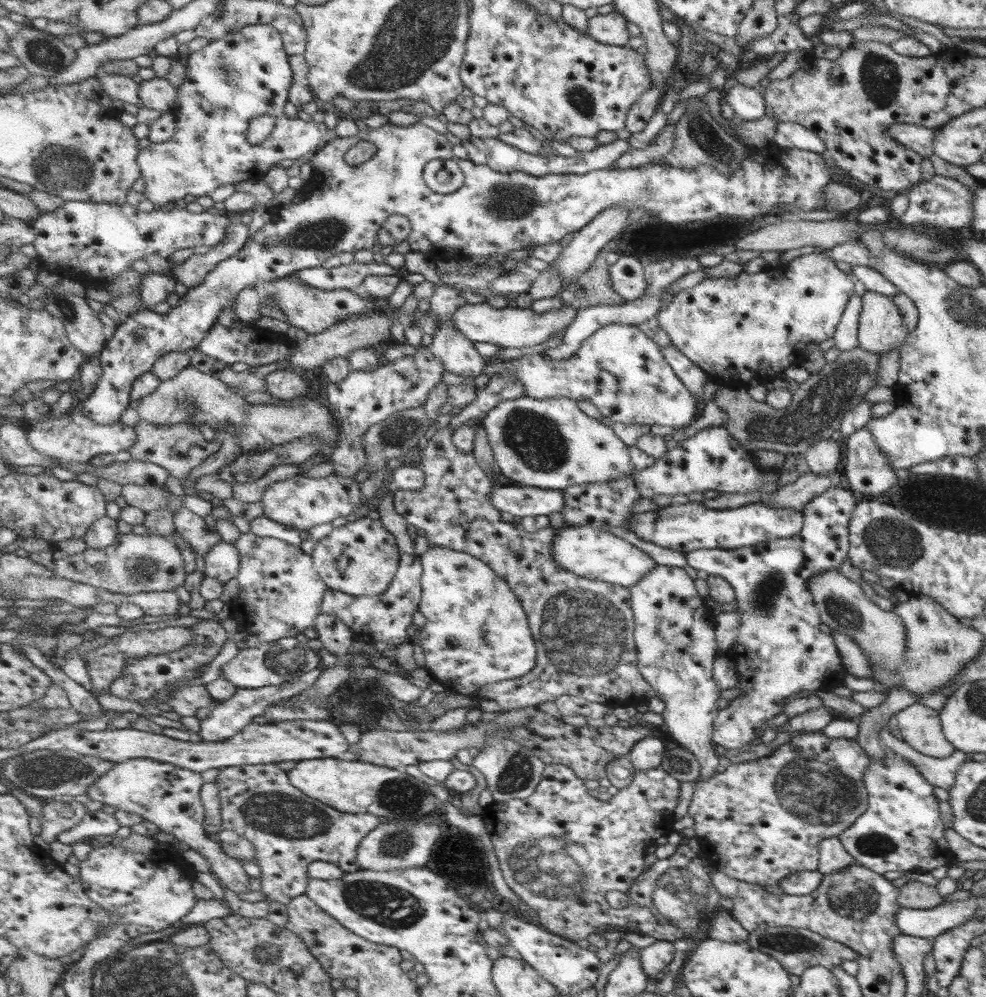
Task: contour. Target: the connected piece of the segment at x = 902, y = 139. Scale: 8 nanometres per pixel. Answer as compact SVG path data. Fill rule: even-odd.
M899 123L888 126L886 132L895 142L915 151L920 157L927 158L933 152L931 128Z

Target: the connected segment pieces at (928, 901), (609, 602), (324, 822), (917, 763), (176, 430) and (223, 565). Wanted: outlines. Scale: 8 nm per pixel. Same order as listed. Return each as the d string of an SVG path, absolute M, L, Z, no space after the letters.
M909 880L898 888L897 899L895 899L897 906L916 910L934 908L942 901L943 897L935 886L925 885L915 880Z
M445 427L434 432L430 440L424 441L422 471L426 474L425 487L422 490L419 490L419 492L415 492L415 490L409 490L409 492L407 492L399 489L395 491L395 508L401 516L405 517L405 520L411 524L411 526L423 530L426 533L425 537L429 545L434 544L434 546L452 548L453 550L457 550L457 552L467 552L468 554L471 554L471 556L475 556L479 558L479 560L484 561L485 564L489 564L489 567L495 573L504 577L504 579L508 581L509 586L513 589L513 592L516 592L516 595L520 597L525 612L528 613L530 627L532 628L532 633L535 637L538 648L538 661L536 667L529 672L528 675L519 678L512 678L511 680L502 680L498 683L491 683L481 687L478 691L465 696L470 696L471 698L474 698L474 700L477 699L479 701L482 699L493 700L497 702L500 709L503 711L505 710L505 712L509 712L507 710L513 711L515 709L537 708L539 704L543 704L544 702L555 703L555 700L564 695L582 697L592 702L599 702L607 705L607 707L610 707L611 709L628 706L634 708L647 706L647 702L651 701L654 697L657 697L658 692L657 689L653 688L653 685L648 680L645 680L645 677L640 673L640 661L635 637L636 619L632 607L632 592L630 591L630 588L625 588L620 584L611 584L603 580L591 580L584 576L577 576L575 573L565 569L565 567L561 567L561 565L555 561L555 557L553 557L552 546L556 534L562 528L557 529L549 525L547 528L539 530L538 532L529 532L524 528L521 522L513 523L501 520L501 510L497 510L497 508L493 506L493 503L491 503L491 492L493 492L495 483L491 483L491 480L487 478L487 474L481 470L481 466L477 464L477 460L475 460L475 456L473 456L472 452L465 453L453 443L453 436L454 432L448 427Z
M277 763L239 765L220 768L216 783L220 790L223 826L225 829L241 833L256 844L256 860L261 868L260 882L264 895L263 902L281 902L289 905L297 896L306 894L312 861L326 860L340 866L346 873L361 870L357 864L358 848L361 841L376 830L383 819L374 814L353 814L341 812L324 801L307 796L298 789L289 775Z
M882 726L878 735L889 750L905 757L932 787L937 786L946 791L951 788L957 769L966 760L966 753L960 750L954 750L949 756L943 758L925 756L925 754L913 750L906 742L887 733L887 726Z
M139 420L135 426L135 432L137 432L137 441L133 449L129 450L131 459L159 464L179 481L186 481L193 468L203 464L211 454L215 454L215 451L221 448L220 441L214 443L205 440L197 424L192 422L155 426L155 424L149 424L149 421Z
M222 540L215 547L211 547L205 561L207 577L216 578L225 583L240 574L241 558L239 549L234 544Z

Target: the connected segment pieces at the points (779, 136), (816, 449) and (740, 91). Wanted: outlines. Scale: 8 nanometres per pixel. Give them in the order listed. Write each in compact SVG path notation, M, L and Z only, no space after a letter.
M778 122L772 141L781 148L798 148L821 154L826 148L822 140L803 128L800 124L792 122Z
M833 438L811 444L802 455L807 464L807 470L815 474L837 471L837 465L841 459L841 452Z
M731 82L725 94L725 104L734 112L734 117L740 120L757 120L764 115L765 100L756 88L747 88L736 82Z

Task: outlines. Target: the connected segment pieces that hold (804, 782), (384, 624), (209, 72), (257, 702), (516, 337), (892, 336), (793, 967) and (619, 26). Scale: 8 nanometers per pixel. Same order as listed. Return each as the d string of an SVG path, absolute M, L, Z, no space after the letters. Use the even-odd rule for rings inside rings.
M821 731L793 733L788 743L771 745L773 750L765 756L730 763L709 780L697 780L688 812L694 819L695 837L702 844L700 856L725 876L760 886L778 884L784 876L794 872L816 870L818 842L837 836L866 809L867 793L862 774L870 761L854 739L833 739Z
M402 554L396 578L383 594L358 597L330 588L322 604L322 613L342 618L359 642L373 645L385 642L388 647L409 642L407 630L413 624L413 614L420 610L423 572L420 556Z
M253 24L253 26L244 27L241 31L231 32L222 37L216 38L213 42L209 42L207 45L202 47L197 51L191 51L187 59L187 69L185 69L185 76L183 79L183 84L179 86L177 90L178 105L173 112L176 116L177 121L177 132L175 136L163 143L151 143L142 149L140 156L138 156L138 162L141 167L142 177L145 180L145 189L143 193L148 195L148 197L156 204L157 208L171 207L175 200L183 200L187 195L193 196L208 196L211 192L215 192L219 186L223 184L237 184L243 183L245 181L261 181L263 180L265 174L270 168L278 165L281 160L296 160L297 158L310 157L313 152L318 150L327 139L327 134L329 134L329 128L325 126L324 123L319 123L315 121L307 121L305 119L289 118L285 114L285 105L289 100L289 88L293 84L293 69L290 62L291 55L287 52L284 45L284 40L281 33L271 24ZM268 114L269 116L274 116L276 118L275 130L271 133L269 138L263 140L263 142L253 144L248 139L248 132L250 129L250 122L257 118L258 116L263 116Z
M321 666L311 672L297 675L293 680L284 682L280 685L267 685L263 688L238 688L232 697L225 700L221 706L211 708L210 714L200 721L201 729L199 735L201 740L206 740L207 742L219 742L235 736L246 726L253 723L253 718L255 718L255 716L264 716L265 711L271 707L271 704L301 694L308 688L313 688L315 683L318 682L319 677L323 674L323 671L324 666Z
M488 303L467 304L454 314L456 327L473 342L489 342L501 347L523 348L547 342L556 332L566 328L576 319L578 308L565 303L562 309L539 313L534 308L522 309L519 306L495 308Z
M865 291L860 296L860 303L856 336L858 346L878 355L897 350L909 334L892 298Z
M789 926L770 927L765 930L755 930L748 934L746 939L749 948L759 950L773 957L781 964L781 968L789 975L801 977L801 973L805 968L813 966L821 966L831 971L833 967L840 967L841 961L857 961L857 953L849 949L849 947L829 940L829 938L822 938L819 934L806 930L805 928L791 928Z
M612 11L610 14L598 14L589 20L589 35L603 44L628 47L628 21L623 14Z

